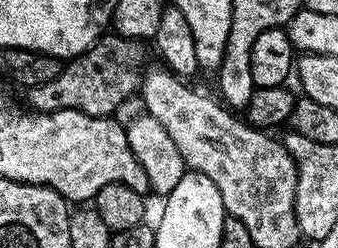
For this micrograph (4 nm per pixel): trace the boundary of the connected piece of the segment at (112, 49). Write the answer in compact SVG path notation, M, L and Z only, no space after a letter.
M103 34L87 52L75 56L63 67L62 72L52 82L29 89L28 96L35 109L40 112L58 110L80 110L89 116L113 117L126 100L139 91L144 67L142 59L146 52L136 40L125 40L117 34Z

